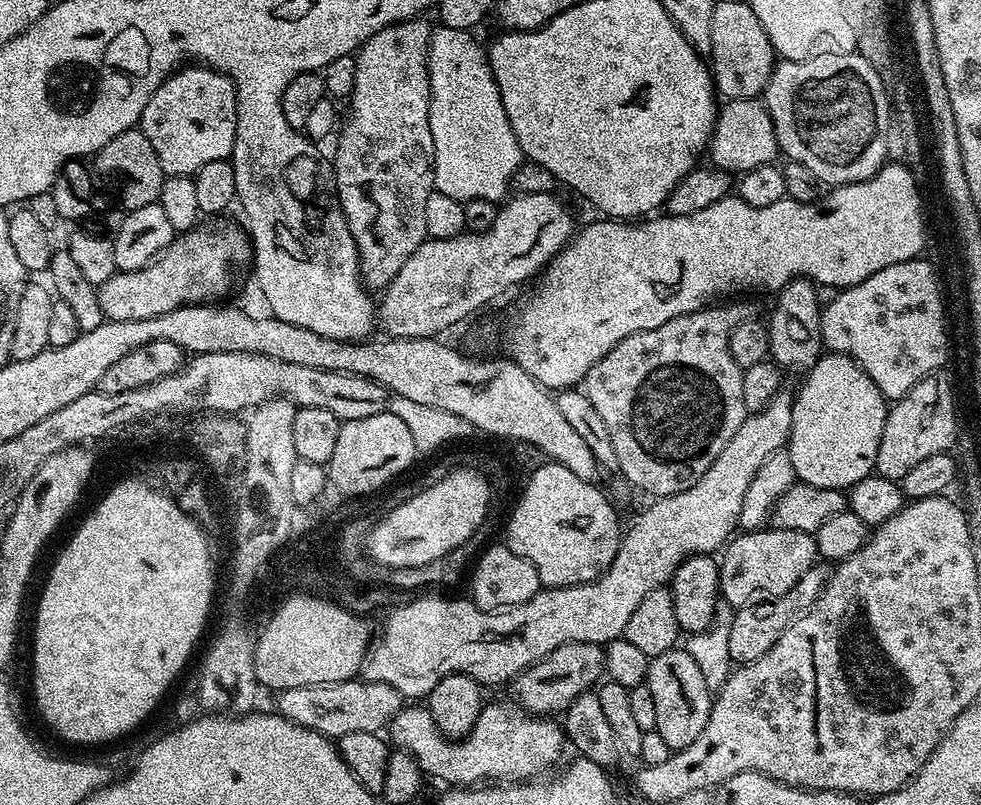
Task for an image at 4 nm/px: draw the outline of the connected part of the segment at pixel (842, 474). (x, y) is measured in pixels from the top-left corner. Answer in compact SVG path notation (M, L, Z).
M828 352L827 354L821 355L816 365L808 369L806 375L801 380L804 381L801 382L800 389L795 389L794 392L792 402L792 433L789 434L786 445L786 450L790 454L790 462L794 462L796 479L799 483L809 484L810 486L838 488L841 490L850 489L858 482L862 482L862 478L873 475L876 467L876 459L878 458L878 442L882 442L882 430L886 426L886 418L888 417L889 401L884 399L884 395L878 390L878 386L874 386L870 374L866 374L866 370L862 370L862 366L858 366L852 357L843 356L837 352Z

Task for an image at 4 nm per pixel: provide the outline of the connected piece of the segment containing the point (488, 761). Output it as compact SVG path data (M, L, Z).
M516 702L485 703L478 714L478 722L474 722L468 735L459 742L453 742L438 730L427 707L405 706L391 722L390 740L399 751L409 752L416 759L425 777L437 776L445 780L445 785L480 786L485 782L518 784L535 781L547 773L544 772L547 768L555 769L561 763L560 755L566 749L566 735L563 727L554 721L532 715Z

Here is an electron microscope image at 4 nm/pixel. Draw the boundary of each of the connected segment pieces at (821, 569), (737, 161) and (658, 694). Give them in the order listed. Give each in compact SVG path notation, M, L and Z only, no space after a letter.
M824 562L817 563L810 570L806 570L806 574L802 574L802 578L798 578L798 582L794 582L794 586L786 590L786 594L735 609L730 626L730 658L733 665L749 664L762 658L762 654L766 654L766 650L770 650L770 646L774 646L774 642L778 642L778 638L786 634L788 627L814 606L829 575L829 565Z
M759 99L727 101L717 111L716 125L706 152L709 157L712 155L711 163L715 167L733 174L743 174L763 164L773 163L781 151L768 109Z
M680 646L666 650L666 654L651 657L646 683L658 713L655 732L662 734L666 746L674 750L690 746L690 742L694 742L694 738L698 738L706 727L714 699L713 689L706 686L706 678L702 678L702 670L698 670L694 658L690 658L687 650Z

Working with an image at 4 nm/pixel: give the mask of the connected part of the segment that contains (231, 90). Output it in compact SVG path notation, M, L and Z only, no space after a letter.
M184 66L154 90L138 125L150 138L165 176L195 176L206 162L231 157L236 137L236 88L229 76L207 66Z

